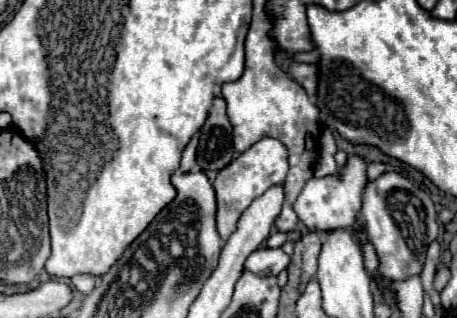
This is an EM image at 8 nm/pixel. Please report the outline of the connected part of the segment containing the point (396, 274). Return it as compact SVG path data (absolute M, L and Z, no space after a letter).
M389 171L365 185L361 201L361 215L365 219L367 239L373 243L379 255L379 269L383 277L403 281L411 275L419 275L425 263L427 247L431 241L437 239L439 233L437 213L429 193L419 189L409 177Z

